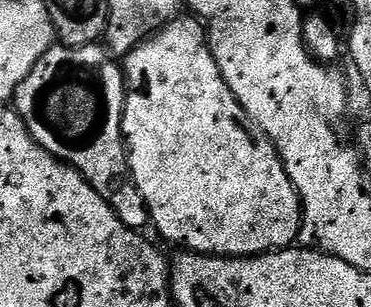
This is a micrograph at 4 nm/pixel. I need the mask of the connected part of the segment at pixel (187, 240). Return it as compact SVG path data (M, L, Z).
M180 16L175 21L169 23L167 26L162 26L156 34L146 38L140 46L136 46L130 54L126 55L125 61L122 63L123 72L125 75L125 97L123 100L123 140L127 144L127 169L131 176L131 181L135 183L135 187L141 192L143 202L147 205L147 213L149 215L150 225L155 225L155 230L167 242L172 242L173 245L179 246L175 248L186 248L193 254L211 254L215 258L252 258L258 254L268 254L270 250L285 250L288 249L299 237L299 225L303 223L303 205L299 203L299 194L295 190L295 186L285 168L283 162L279 158L279 153L275 150L275 145L264 136L260 130L252 128L247 121L247 113L241 108L241 104L233 96L233 92L229 88L229 84L225 84L225 80L221 76L221 72L215 63L215 57L211 54L211 47L207 44L207 35L204 27L200 25L194 17Z

